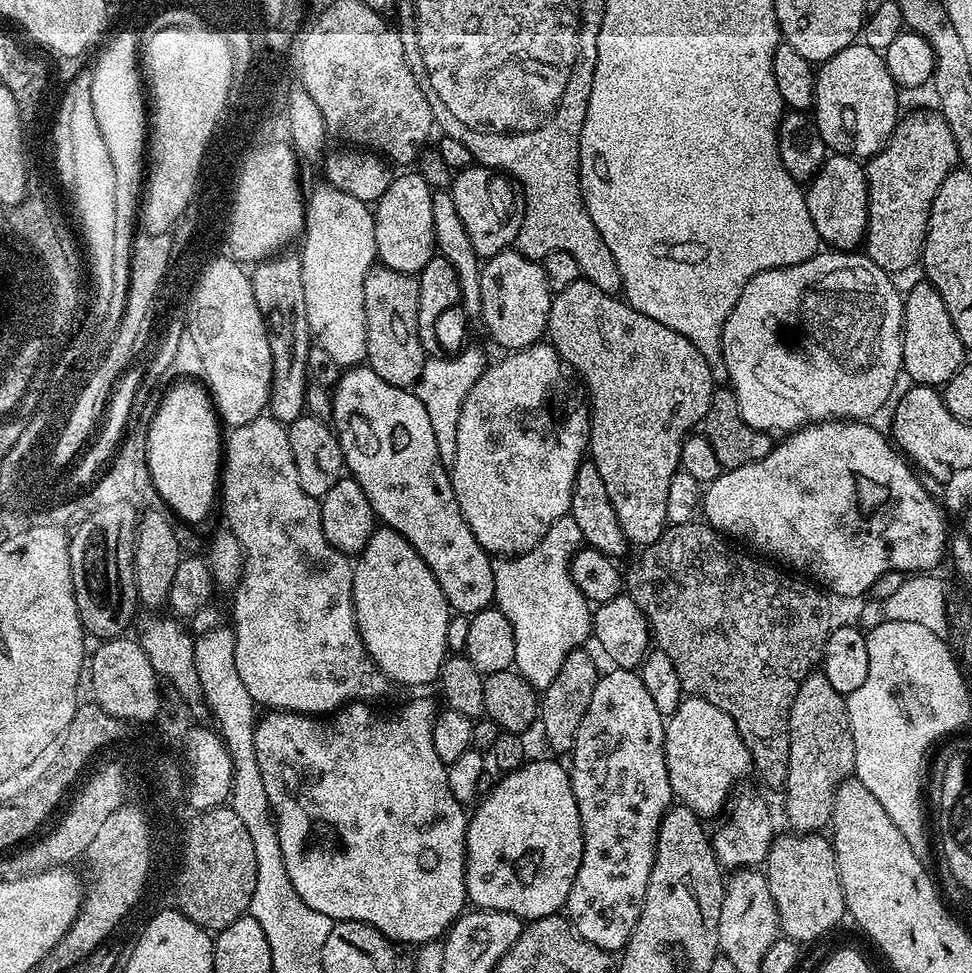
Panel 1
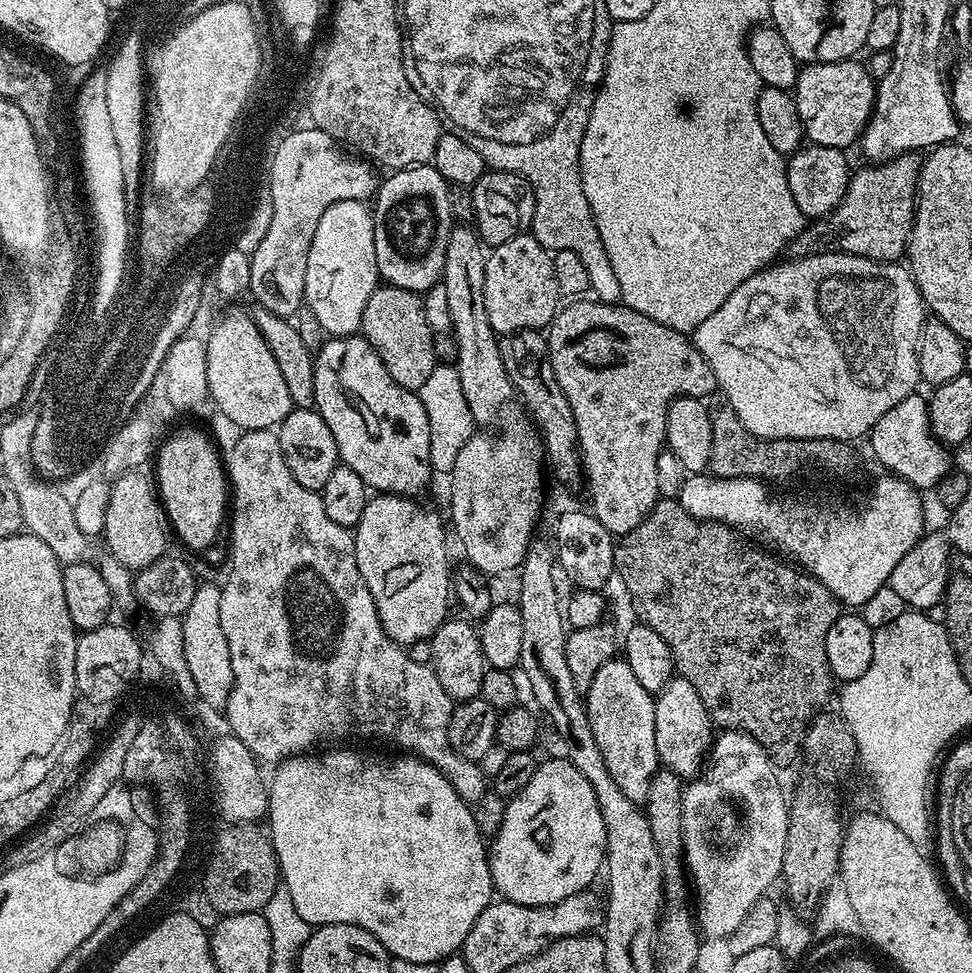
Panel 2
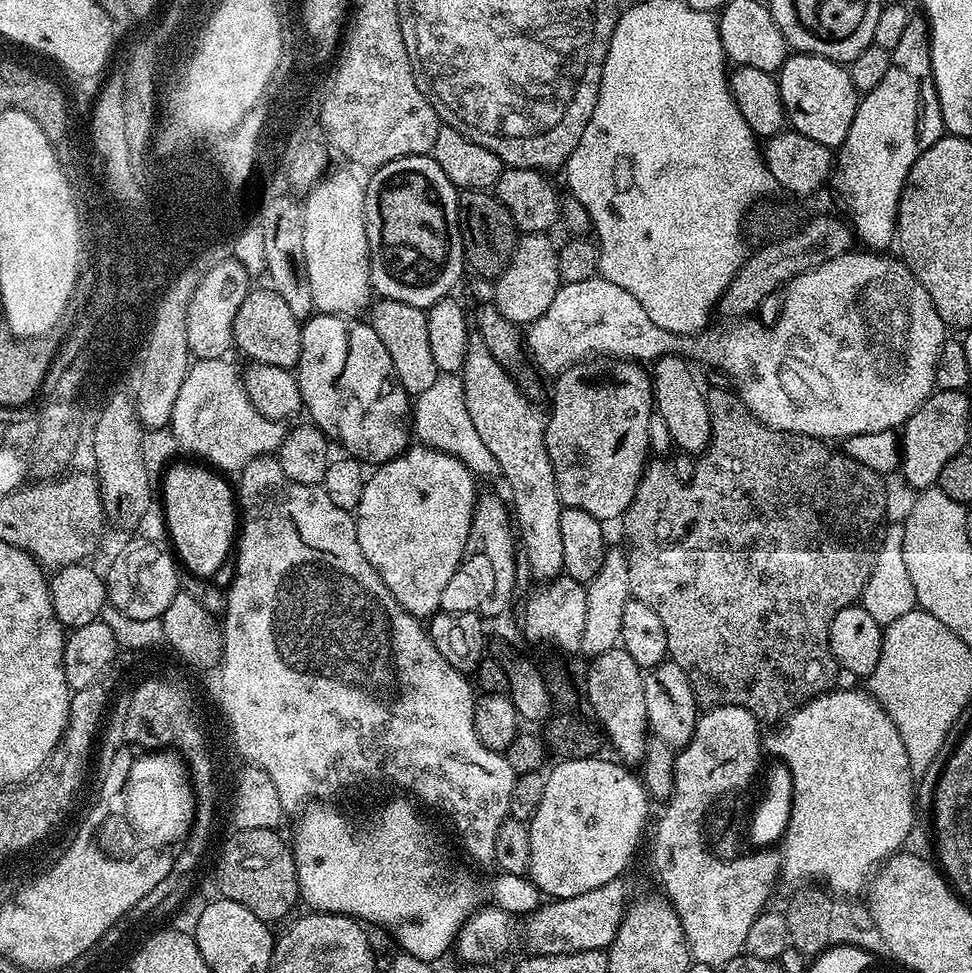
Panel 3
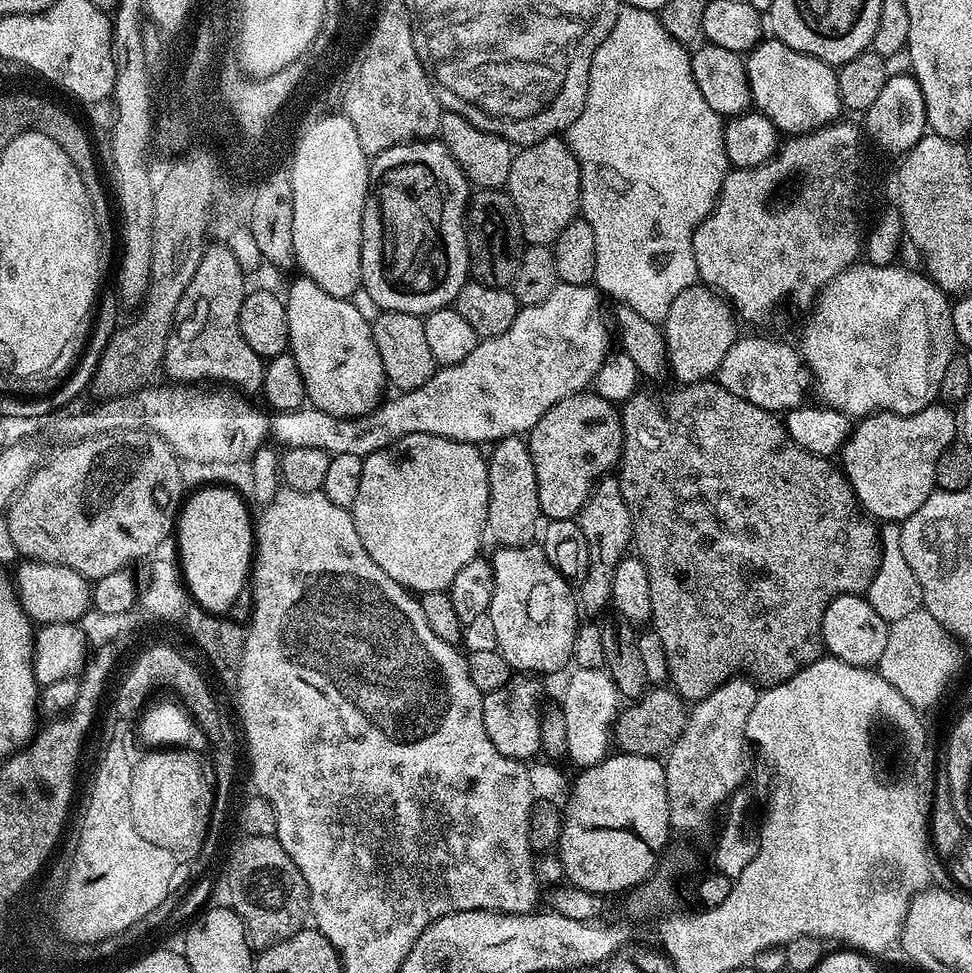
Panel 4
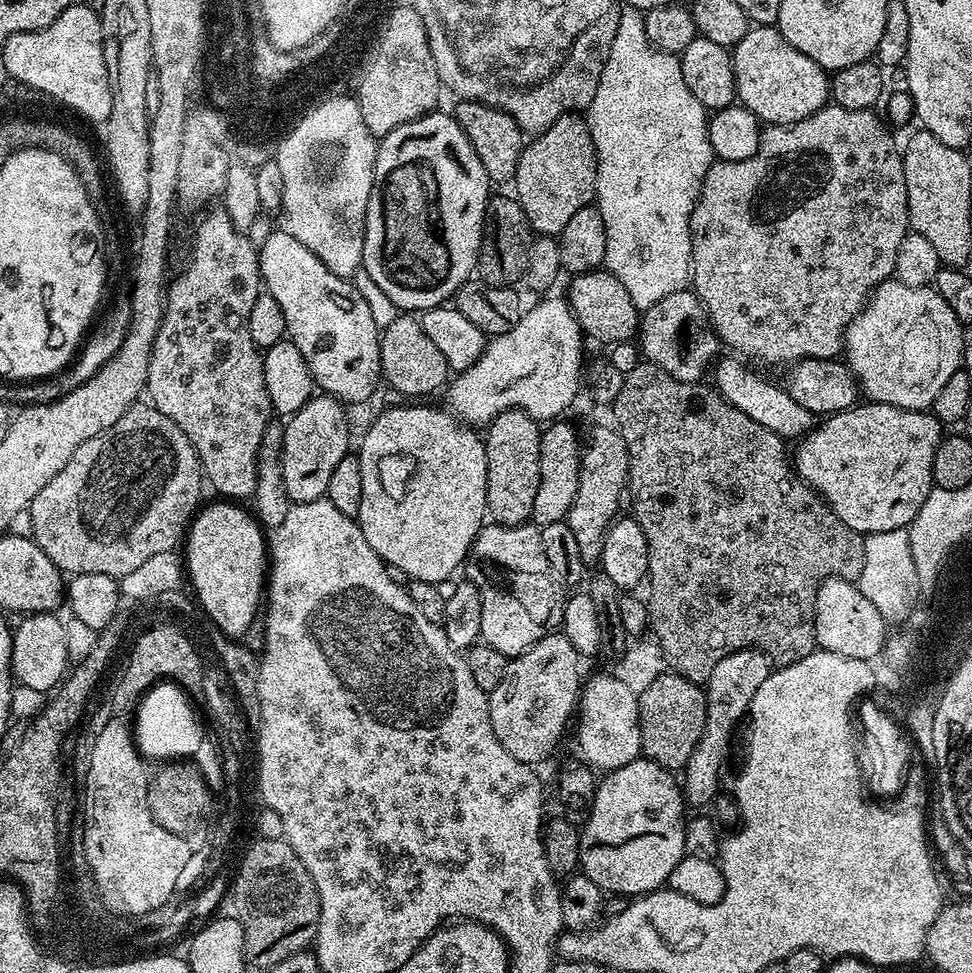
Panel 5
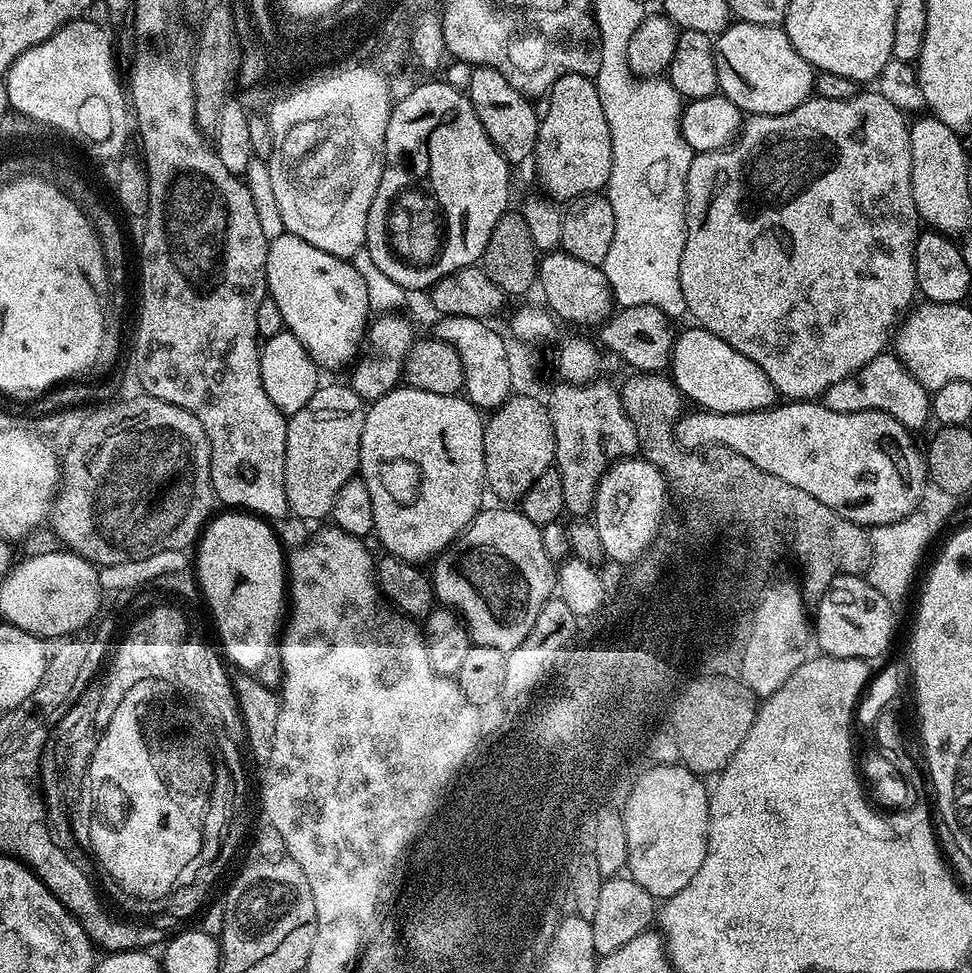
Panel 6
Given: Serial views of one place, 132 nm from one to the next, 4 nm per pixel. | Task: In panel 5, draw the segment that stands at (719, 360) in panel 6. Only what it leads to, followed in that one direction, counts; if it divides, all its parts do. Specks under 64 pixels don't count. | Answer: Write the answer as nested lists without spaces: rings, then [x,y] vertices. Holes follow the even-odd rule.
[[[721,359],[715,365],[714,376],[716,372],[716,381],[714,387],[720,393],[720,397],[724,399],[730,406],[734,406],[738,410],[742,410],[742,414],[754,418],[754,422],[758,422],[758,426],[766,426],[766,430],[770,430],[774,434],[778,434],[786,442],[799,441],[801,436],[805,436],[807,432],[812,431],[816,427],[818,420],[815,415],[806,410],[801,403],[796,402],[789,394],[787,387],[771,384],[768,380],[763,380],[760,376],[755,376],[748,368],[743,368],[739,364],[741,361]]]

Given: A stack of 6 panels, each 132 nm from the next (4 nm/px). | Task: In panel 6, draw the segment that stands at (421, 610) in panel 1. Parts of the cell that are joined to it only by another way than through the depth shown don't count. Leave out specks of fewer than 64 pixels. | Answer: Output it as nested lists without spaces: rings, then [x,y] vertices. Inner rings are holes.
[[[397,386],[367,405],[358,476],[370,490],[370,503],[374,505],[374,536],[380,539],[387,555],[409,562],[431,561],[449,548],[475,520],[482,508],[480,495],[486,492],[483,458],[485,421],[481,409],[463,395],[430,394],[430,390],[407,386]]]

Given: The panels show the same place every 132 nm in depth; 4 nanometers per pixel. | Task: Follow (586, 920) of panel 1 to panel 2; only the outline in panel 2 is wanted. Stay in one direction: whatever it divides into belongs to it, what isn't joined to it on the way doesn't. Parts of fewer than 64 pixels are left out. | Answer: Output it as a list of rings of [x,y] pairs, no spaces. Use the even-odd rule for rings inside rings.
[[[613,658],[605,662],[602,670],[594,674],[594,682],[590,682],[586,693],[586,707],[590,726],[594,730],[594,742],[598,742],[598,750],[602,750],[602,758],[606,760],[606,770],[610,770],[610,778],[622,786],[622,794],[634,803],[643,805],[650,794],[650,780],[658,770],[660,759],[654,746],[654,706],[653,693],[647,692],[630,671],[630,666],[622,658]]]

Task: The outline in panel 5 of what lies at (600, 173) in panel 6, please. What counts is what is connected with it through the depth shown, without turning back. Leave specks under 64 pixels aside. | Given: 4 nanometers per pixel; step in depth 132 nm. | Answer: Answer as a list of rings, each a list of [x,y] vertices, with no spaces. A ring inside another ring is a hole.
[[[563,112],[541,136],[533,136],[525,143],[518,158],[514,198],[522,206],[533,233],[556,238],[573,214],[595,201],[597,182],[596,151],[587,119],[576,112]]]

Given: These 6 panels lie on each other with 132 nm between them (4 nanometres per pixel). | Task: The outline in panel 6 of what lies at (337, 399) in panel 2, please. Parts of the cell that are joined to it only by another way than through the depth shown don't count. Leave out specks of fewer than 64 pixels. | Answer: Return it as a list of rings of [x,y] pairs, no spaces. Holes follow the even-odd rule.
[[[285,234],[269,243],[266,278],[268,296],[278,302],[285,329],[306,346],[317,369],[347,369],[361,355],[370,323],[366,282],[345,257],[326,254],[302,238]]]

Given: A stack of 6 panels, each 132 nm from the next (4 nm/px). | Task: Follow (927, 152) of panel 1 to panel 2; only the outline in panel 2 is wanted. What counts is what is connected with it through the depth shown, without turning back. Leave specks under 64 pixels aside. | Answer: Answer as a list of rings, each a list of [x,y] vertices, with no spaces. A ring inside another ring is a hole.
[[[904,152],[893,160],[873,163],[851,173],[840,205],[829,216],[811,221],[788,245],[789,257],[817,256],[841,252],[867,260],[896,262],[908,251],[908,239],[916,217],[916,187],[922,160],[917,153]]]

